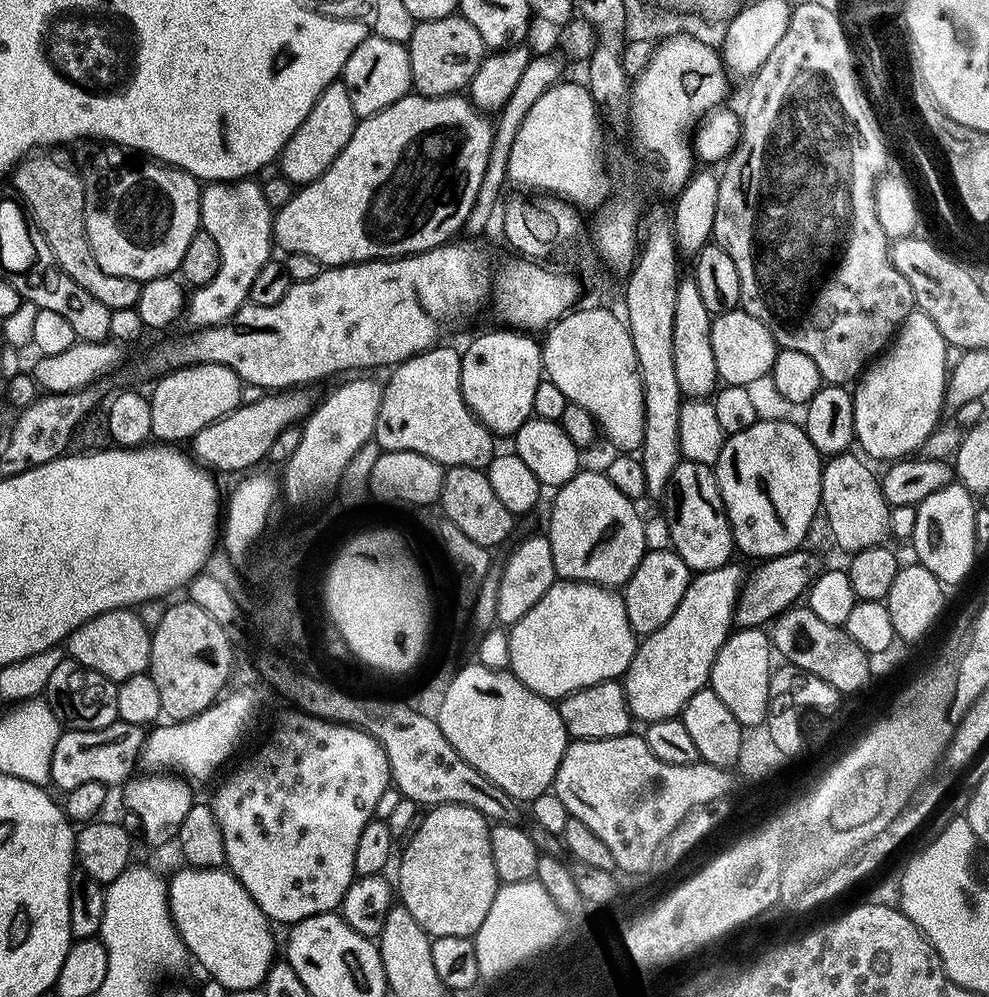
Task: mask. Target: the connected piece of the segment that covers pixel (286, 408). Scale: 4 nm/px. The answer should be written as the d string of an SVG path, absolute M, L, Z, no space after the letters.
M276 390L264 394L261 400L241 403L230 414L215 420L210 426L198 430L198 434L190 441L190 452L196 463L203 464L213 473L240 472L247 473L255 469L261 459L267 457L270 445L282 430L293 427L303 421L314 407L314 400L304 390Z

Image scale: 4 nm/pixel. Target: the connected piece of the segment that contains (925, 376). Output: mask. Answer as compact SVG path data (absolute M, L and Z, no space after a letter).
M914 310L904 319L886 351L872 361L854 388L852 431L865 457L895 462L921 451L928 436L941 423L940 411L946 408L949 349L926 313Z

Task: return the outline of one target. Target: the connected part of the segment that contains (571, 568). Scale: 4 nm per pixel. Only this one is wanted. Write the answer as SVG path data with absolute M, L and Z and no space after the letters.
M581 470L555 489L546 535L554 553L554 570L561 580L601 584L619 589L628 581L646 551L644 520L637 505L603 471Z

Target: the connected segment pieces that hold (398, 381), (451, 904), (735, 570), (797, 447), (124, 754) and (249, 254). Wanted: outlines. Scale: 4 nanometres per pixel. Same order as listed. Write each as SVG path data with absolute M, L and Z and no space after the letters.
M430 347L391 369L392 377L382 388L374 442L386 452L422 454L443 464L445 469L458 466L487 469L497 455L497 441L462 398L461 353L440 347Z
M437 804L425 812L428 813L425 816L423 813L418 827L411 833L412 841L400 860L399 903L416 919L418 926L424 928L429 937L475 937L482 922L486 922L486 914L490 914L490 906L498 887L494 858L490 854L490 821L478 810L461 804Z
M736 562L723 564L718 570L695 573L682 602L678 602L678 610L674 610L674 614L661 628L639 641L634 658L622 677L624 691L628 694L628 709L637 721L644 720L643 723L649 725L655 720L679 717L688 705L688 699L708 684L714 658L733 631L736 602L745 579L745 569L740 569Z
M764 418L757 419L756 423L752 424L749 426L746 430L742 430L741 432L734 432L731 433L725 439L724 445L722 446L721 453L718 454L717 462L714 465L716 469L716 481L718 482L718 490L722 494L722 502L724 503L724 509L726 510L726 514L728 515L728 521L730 522L730 526L732 527L732 540L734 543L734 548L737 553L740 552L745 552L746 555L748 556L760 556L756 558L771 558L773 556L781 556L782 554L786 554L787 552L794 552L797 551L801 547L800 544L803 542L804 539L807 538L808 536L808 531L811 530L812 528L812 523L815 522L816 516L818 520L818 513L821 511L822 505L820 502L820 473L822 471L822 454L816 447L814 446L814 442L810 442L810 438L808 437L807 434L804 433L803 427L799 423L796 424L792 420L764 420Z
M123 722L93 732L61 731L52 755L51 783L57 784L64 794L74 790L74 786L79 784L123 785L141 763L141 748L144 747L145 737L145 733L139 727Z
M252 178L229 180L227 182L208 182L203 185L200 193L200 223L203 231L210 234L210 238L217 243L220 265L218 272L210 282L197 287L186 300L186 320L193 325L193 329L209 328L215 324L224 324L240 307L249 303L250 286L254 286L254 278L262 266L274 256L274 241L272 238L272 221L274 210L266 202L263 187Z

